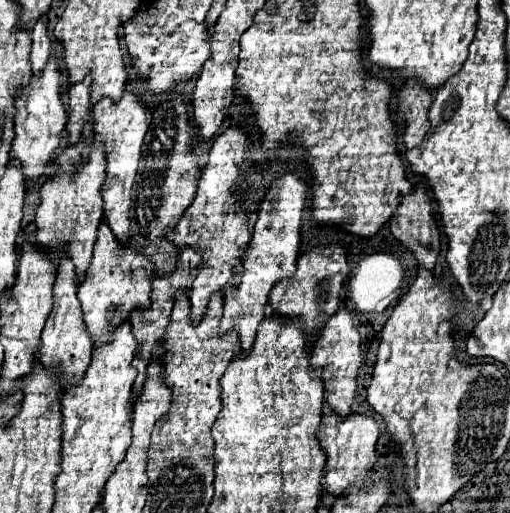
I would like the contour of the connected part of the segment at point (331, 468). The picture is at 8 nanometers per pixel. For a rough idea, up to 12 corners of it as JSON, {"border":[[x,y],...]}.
{"border":[[373,416],[321,422],[325,492],[361,486],[375,464]]}

